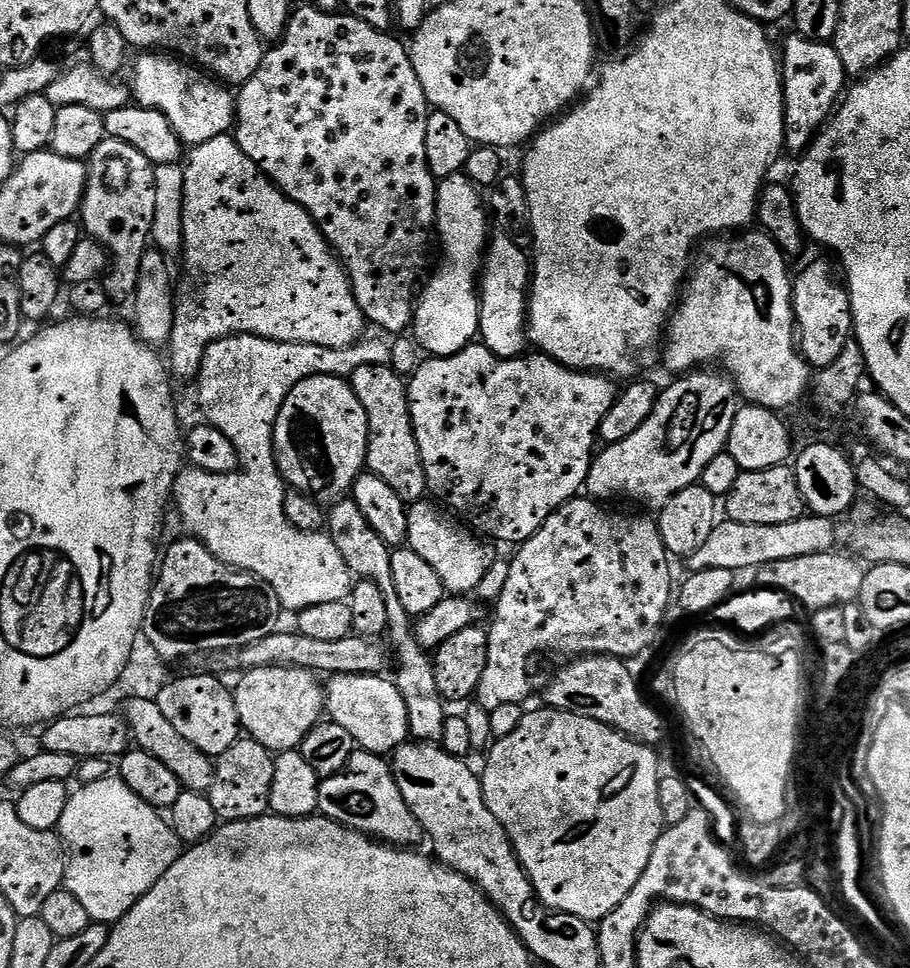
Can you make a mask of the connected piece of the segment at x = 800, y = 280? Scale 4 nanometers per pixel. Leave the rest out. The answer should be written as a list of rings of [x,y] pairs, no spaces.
[[[816,260],[806,265],[800,277],[797,275],[794,280],[792,307],[796,309],[798,347],[800,355],[816,370],[830,366],[830,362],[834,362],[838,354],[846,350],[854,336],[852,303],[838,272],[837,276],[826,261]]]

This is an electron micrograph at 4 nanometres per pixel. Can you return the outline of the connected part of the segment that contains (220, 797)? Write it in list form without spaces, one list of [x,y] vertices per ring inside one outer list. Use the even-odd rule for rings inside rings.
[[[241,738],[221,756],[215,757],[214,786],[206,795],[214,806],[217,821],[253,820],[270,809],[270,786],[274,786],[274,762],[276,756],[266,746],[251,738]]]

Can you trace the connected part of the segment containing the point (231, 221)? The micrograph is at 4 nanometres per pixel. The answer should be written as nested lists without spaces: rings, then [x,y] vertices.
[[[225,134],[218,138],[210,138],[210,142],[202,142],[191,149],[188,164],[184,170],[184,277],[179,277],[178,287],[175,289],[176,313],[174,314],[174,330],[170,334],[166,345],[166,363],[171,375],[177,381],[195,381],[200,375],[202,358],[206,350],[215,342],[233,334],[246,336],[261,336],[267,340],[278,342],[298,342],[299,344],[313,344],[314,346],[330,346],[331,348],[349,348],[365,335],[366,321],[358,302],[352,293],[352,281],[349,280],[343,264],[340,263],[335,252],[332,251],[328,240],[318,230],[310,214],[302,206],[298,206],[287,194],[280,191],[258,165],[250,162],[246,154],[242,154],[231,135]]]

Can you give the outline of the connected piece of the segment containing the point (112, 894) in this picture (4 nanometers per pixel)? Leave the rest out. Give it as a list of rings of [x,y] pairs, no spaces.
[[[116,774],[92,780],[69,795],[66,814],[62,814],[58,829],[58,835],[67,849],[63,887],[74,894],[82,906],[86,906],[86,914],[90,914],[93,922],[115,926],[182,854],[182,842],[171,823],[160,816],[163,815],[142,802],[142,798],[138,798],[138,794],[134,794],[134,790],[130,790],[130,786],[126,786],[126,782],[122,782]]]

